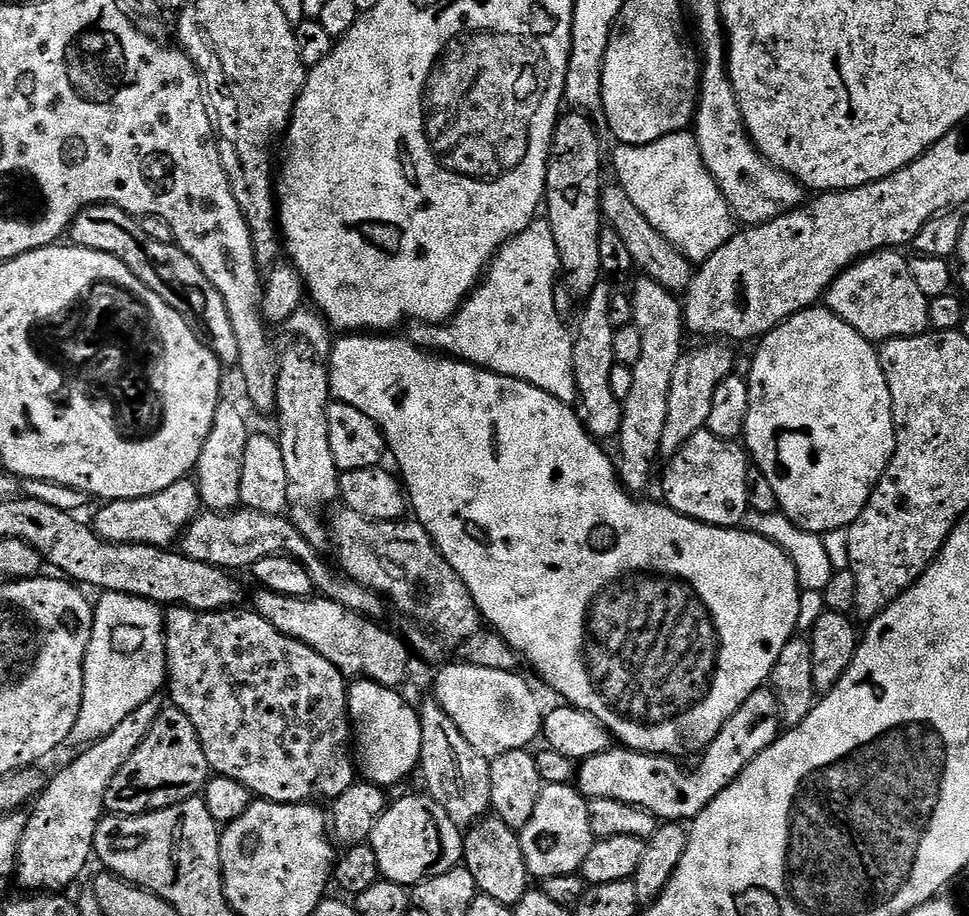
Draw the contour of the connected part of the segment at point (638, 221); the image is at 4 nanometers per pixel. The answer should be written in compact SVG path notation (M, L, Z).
M612 182L609 188L607 185L601 191L600 215L607 227L618 230L622 242L630 250L633 265L637 269L641 268L644 271L641 273L647 279L658 282L658 286L662 286L670 293L687 293L694 275L694 264L688 261L691 259L685 253L679 252L666 238L662 238L662 234L658 234L658 230L654 230L654 226L650 226L646 214L642 214L642 210L638 210L638 206L634 206L634 202L630 202L630 194L626 194L626 190L622 190L619 182Z

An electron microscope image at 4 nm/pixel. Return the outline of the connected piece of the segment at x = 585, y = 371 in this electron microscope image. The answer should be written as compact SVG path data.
M602 282L583 301L579 313L580 325L574 328L572 341L572 373L576 379L576 395L582 409L584 427L601 442L607 442L611 436L612 439L619 437L620 423L624 417L621 401L616 400L614 390L610 390L610 370L617 364L614 358L614 334L617 328L610 322L610 298L613 291L613 285Z

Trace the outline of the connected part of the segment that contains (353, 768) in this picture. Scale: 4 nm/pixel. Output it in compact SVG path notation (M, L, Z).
M169 607L164 612L164 663L166 665L166 692L172 695L171 707L182 710L194 730L198 730L198 738L202 742L202 750L206 754L209 769L217 776L234 778L251 790L253 797L269 800L275 804L306 804L309 802L331 802L341 796L357 779L358 768L354 763L354 733L352 721L348 714L348 684L346 678L322 654L310 650L302 642L274 630L266 618L262 618L255 610L225 610L223 612L199 612L193 608Z

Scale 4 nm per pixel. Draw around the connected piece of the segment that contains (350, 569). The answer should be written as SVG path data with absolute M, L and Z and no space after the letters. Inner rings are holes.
M344 508L330 520L330 540L336 544L336 556L340 559L338 568L348 579L374 590L383 596L389 605L392 604L408 620L416 623L417 632L406 636L411 645L424 660L440 660L452 658L456 651L476 639L482 632L482 617L470 590L466 590L466 582L458 578L454 566L442 558L438 546L430 538L428 531L411 519L402 520L367 520L362 514L354 514L354 510Z

